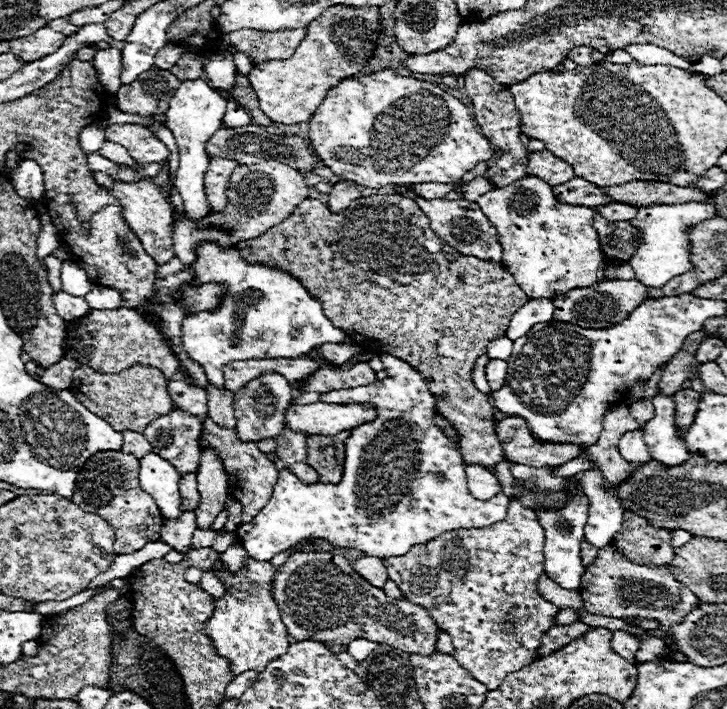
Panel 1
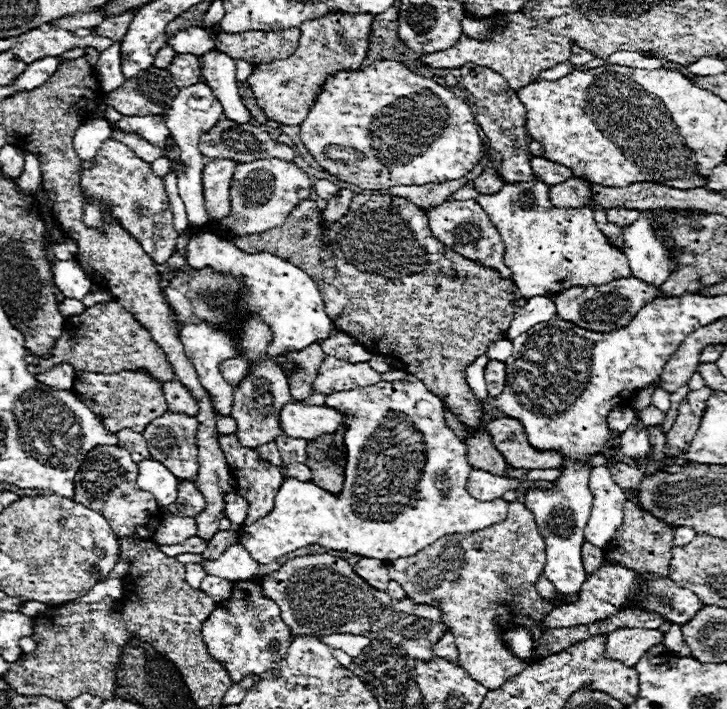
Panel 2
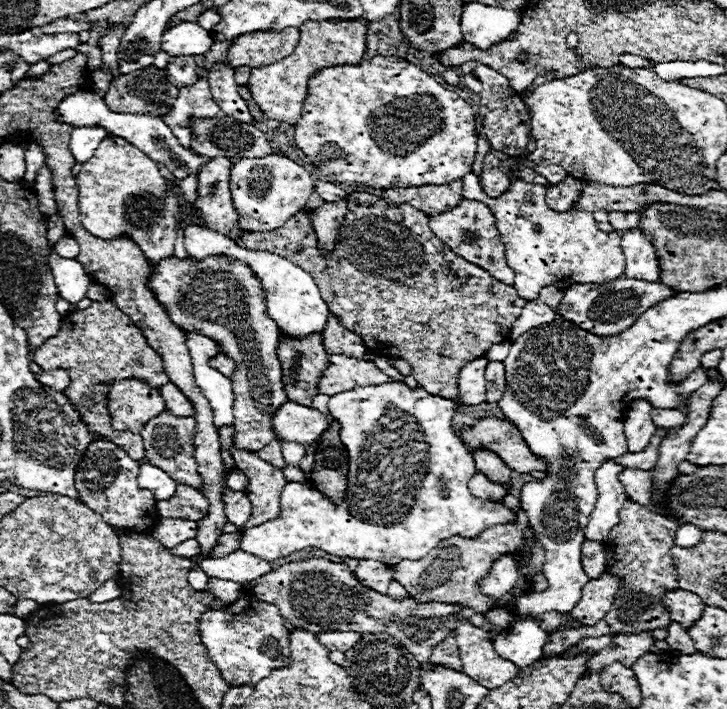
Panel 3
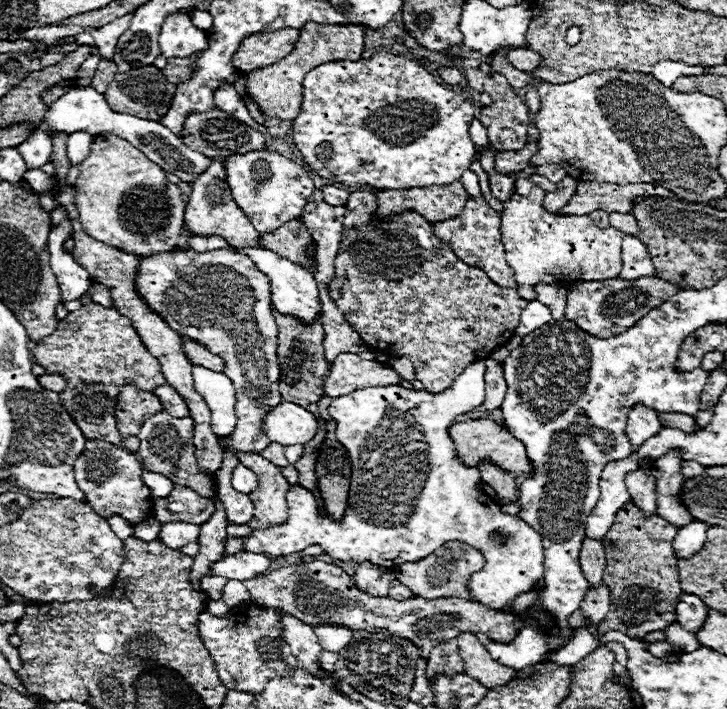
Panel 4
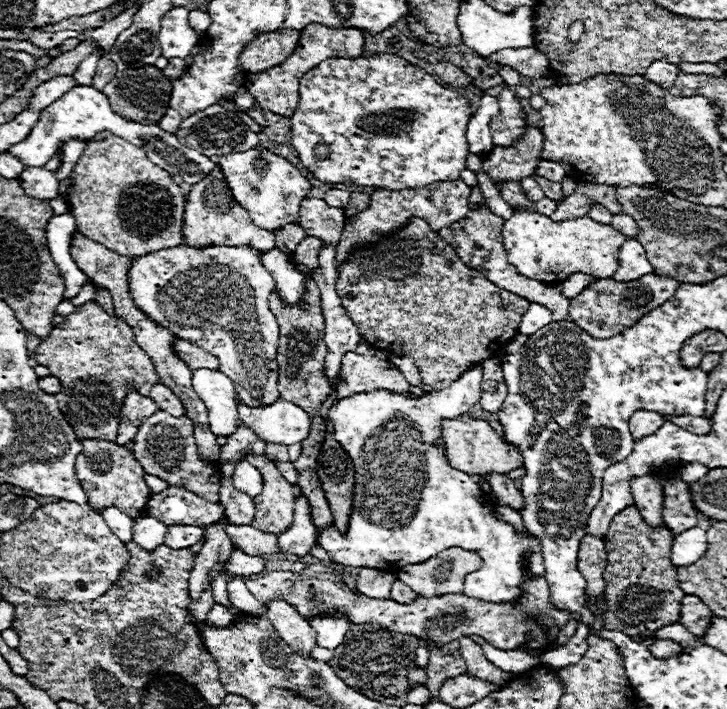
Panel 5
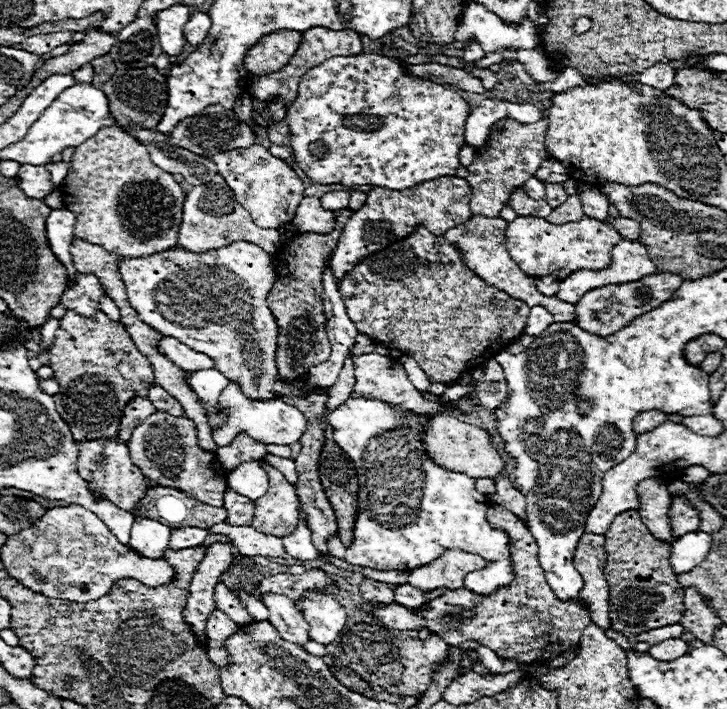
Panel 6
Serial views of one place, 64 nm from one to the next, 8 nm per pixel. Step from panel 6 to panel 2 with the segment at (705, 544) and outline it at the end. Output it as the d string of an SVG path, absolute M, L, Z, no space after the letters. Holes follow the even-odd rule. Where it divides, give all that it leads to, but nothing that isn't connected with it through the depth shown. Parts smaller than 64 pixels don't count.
M676 528L674 530L674 546L684 546L696 538L696 532L692 528Z

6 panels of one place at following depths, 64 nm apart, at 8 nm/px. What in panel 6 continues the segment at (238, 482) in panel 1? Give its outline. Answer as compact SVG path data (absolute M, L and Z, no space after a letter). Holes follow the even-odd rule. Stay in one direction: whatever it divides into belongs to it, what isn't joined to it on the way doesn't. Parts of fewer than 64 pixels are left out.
M258 460L258 464L266 470L270 488L262 498L254 500L256 514L252 528L278 538L288 536L300 518L300 500L296 496L296 490L274 466L266 464L264 460Z

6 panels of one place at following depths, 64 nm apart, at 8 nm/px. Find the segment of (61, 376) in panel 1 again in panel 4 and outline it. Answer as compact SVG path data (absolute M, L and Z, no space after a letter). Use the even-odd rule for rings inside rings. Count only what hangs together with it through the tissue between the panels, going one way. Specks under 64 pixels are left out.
M42 374L42 376L38 376L38 382L40 382L40 386L44 386L46 390L56 390L56 392L60 392L60 390L66 388L66 382L64 382L64 376L62 376L62 374Z

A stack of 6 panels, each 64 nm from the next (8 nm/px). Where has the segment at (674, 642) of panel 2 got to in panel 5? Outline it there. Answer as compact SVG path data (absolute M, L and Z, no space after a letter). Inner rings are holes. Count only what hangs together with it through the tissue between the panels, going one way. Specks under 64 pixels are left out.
M672 624L672 626L666 626L664 630L658 630L656 634L654 634L658 640L672 640L672 642L678 642L684 650L688 650L688 648L694 648L694 644L696 644L696 638L682 626L682 624Z

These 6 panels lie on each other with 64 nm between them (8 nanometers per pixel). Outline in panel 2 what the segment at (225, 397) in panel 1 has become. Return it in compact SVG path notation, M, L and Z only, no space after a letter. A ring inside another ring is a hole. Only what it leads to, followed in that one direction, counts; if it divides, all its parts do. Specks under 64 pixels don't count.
M218 412L214 414L214 420L216 420L216 430L222 434L234 434L236 432L236 422L232 416L220 416Z

